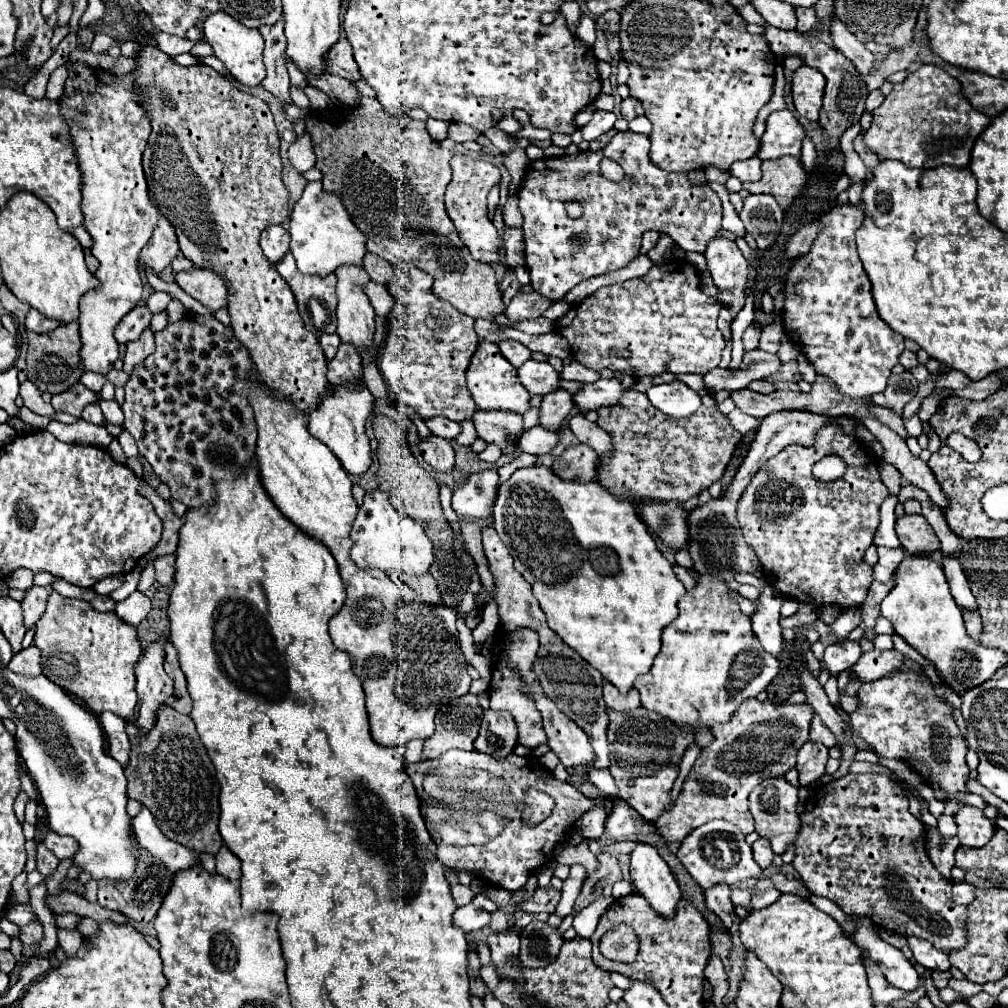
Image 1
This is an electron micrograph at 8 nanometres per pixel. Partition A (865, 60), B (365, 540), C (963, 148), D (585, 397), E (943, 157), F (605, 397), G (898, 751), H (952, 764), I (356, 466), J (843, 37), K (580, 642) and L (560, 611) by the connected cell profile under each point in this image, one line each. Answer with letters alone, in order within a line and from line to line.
A J
B
C E
D F
G H
I
K L

